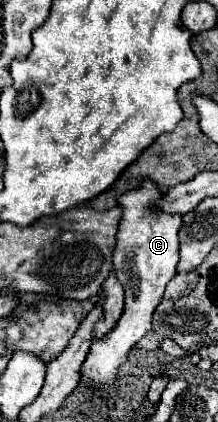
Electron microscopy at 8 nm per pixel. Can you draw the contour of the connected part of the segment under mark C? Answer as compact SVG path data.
M141 183L137 191L127 191L117 199L121 207L121 223L117 231L117 247L113 249L113 271L125 289L125 309L117 327L101 337L93 339L91 351L83 363L81 375L97 383L113 383L121 363L129 349L151 329L151 315L159 305L165 285L177 275L179 261L179 229L183 215L165 215L165 211L153 211L153 199L161 199L161 189L155 183Z

